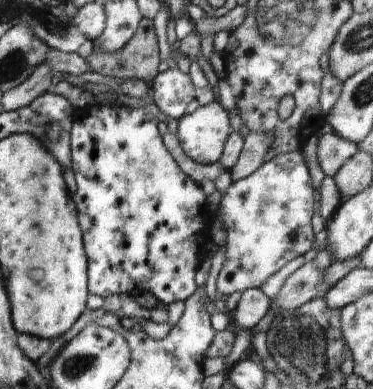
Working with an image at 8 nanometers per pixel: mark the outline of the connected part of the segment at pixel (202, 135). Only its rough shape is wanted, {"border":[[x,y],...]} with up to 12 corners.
{"border":[[214,100],[178,120],[181,148],[199,164],[223,155],[228,112]]}

